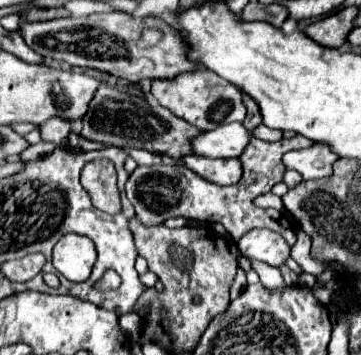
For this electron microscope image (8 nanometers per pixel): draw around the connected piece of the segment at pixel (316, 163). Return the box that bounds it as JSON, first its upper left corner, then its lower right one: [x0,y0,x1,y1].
[283,145,339,179]

